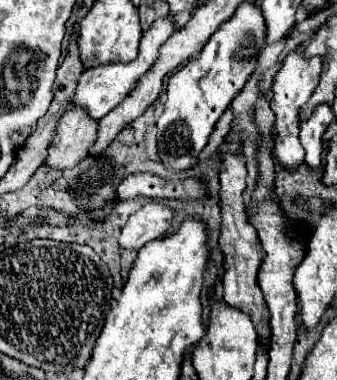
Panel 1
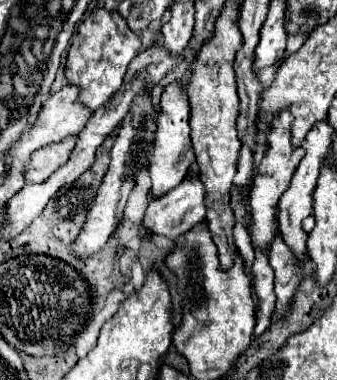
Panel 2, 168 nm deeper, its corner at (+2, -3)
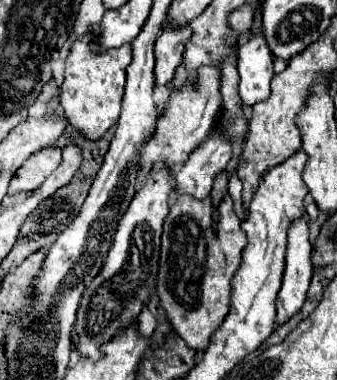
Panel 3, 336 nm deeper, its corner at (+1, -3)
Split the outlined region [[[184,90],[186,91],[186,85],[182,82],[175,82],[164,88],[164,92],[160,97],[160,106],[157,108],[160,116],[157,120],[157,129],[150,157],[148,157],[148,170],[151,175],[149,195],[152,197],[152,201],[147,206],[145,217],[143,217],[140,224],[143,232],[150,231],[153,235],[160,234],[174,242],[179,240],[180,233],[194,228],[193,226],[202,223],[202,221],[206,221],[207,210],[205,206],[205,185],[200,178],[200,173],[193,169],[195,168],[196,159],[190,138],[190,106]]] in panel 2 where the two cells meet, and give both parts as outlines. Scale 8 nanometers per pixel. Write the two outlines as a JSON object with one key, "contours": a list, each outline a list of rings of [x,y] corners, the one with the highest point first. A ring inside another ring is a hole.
{"contours":[[[[175,82],[164,88],[160,97],[160,106],[157,108],[160,116],[157,120],[150,157],[148,157],[148,170],[151,175],[149,195],[152,199],[157,199],[179,186],[188,171],[195,168],[196,159],[190,138],[190,106],[184,90],[186,91],[186,85]]],[[[193,169],[188,171],[179,186],[157,199],[152,199],[147,206],[140,228],[143,232],[150,231],[153,235],[160,234],[176,242],[176,240],[179,240],[180,233],[194,228],[193,226],[202,223],[202,221],[206,221],[206,210],[205,185],[200,178],[200,173]]]]}

